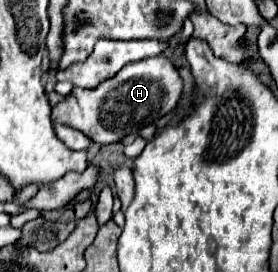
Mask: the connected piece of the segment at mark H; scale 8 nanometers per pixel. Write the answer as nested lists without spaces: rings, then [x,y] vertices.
[[[144,58],[124,66],[114,78],[104,80],[96,88],[74,88],[62,102],[52,108],[52,122],[76,128],[96,144],[120,142],[128,134],[136,134],[144,126],[168,114],[182,96],[182,80],[168,58]]]

